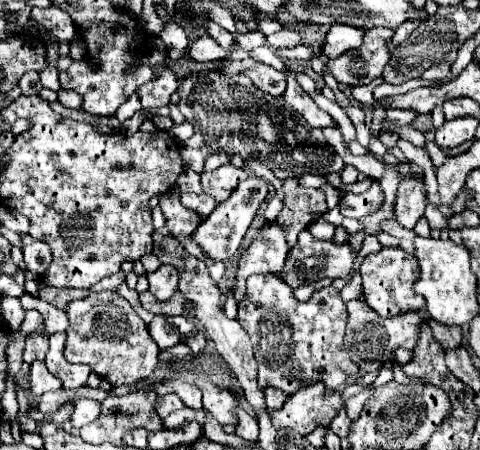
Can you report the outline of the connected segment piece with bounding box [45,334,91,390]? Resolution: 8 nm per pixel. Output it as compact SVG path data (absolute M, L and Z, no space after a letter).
M51 334L49 340L51 340L51 346L49 346L49 352L45 358L49 372L55 374L57 378L61 378L65 390L77 390L77 388L85 386L91 368L79 366L79 364L69 364L67 360L63 360L63 340L65 340L63 334Z

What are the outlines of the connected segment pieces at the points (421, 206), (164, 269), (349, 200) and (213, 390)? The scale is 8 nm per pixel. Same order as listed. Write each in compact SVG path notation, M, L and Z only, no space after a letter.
M405 178L399 184L395 202L397 222L401 226L415 226L427 206L427 186L417 178Z
M161 264L159 270L147 274L147 278L149 290L157 300L167 302L179 290L179 270L175 270L175 266L171 264Z
M373 182L373 186L363 194L345 194L339 204L339 212L341 216L347 218L365 218L367 214L379 210L381 204L383 204L383 192L379 184Z
M209 386L205 390L201 390L203 394L203 408L213 414L213 418L225 426L225 424L237 424L237 416L235 416L235 408L237 408L237 398L229 392L223 390L219 386Z

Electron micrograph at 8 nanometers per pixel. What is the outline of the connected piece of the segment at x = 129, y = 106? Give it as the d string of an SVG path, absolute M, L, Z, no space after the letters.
M135 91L134 94L118 108L116 118L123 123L140 109L141 104L138 99L137 91Z

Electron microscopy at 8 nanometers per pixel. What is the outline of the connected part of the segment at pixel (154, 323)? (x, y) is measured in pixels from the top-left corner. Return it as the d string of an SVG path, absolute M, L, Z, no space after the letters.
M155 316L147 328L149 328L151 338L157 342L159 350L173 348L173 346L177 346L177 344L179 344L179 340L181 340L179 330L177 330L177 328L173 328L173 326L169 326L169 324L167 324L167 320L165 320L163 316Z

